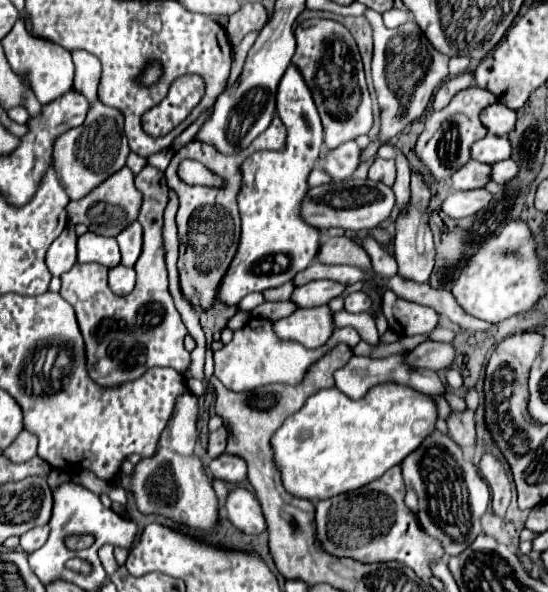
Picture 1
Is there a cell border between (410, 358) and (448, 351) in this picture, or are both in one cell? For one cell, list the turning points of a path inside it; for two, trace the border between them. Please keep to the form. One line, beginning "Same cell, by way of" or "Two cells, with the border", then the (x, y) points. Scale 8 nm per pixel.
Same cell, by way of (429, 363)

